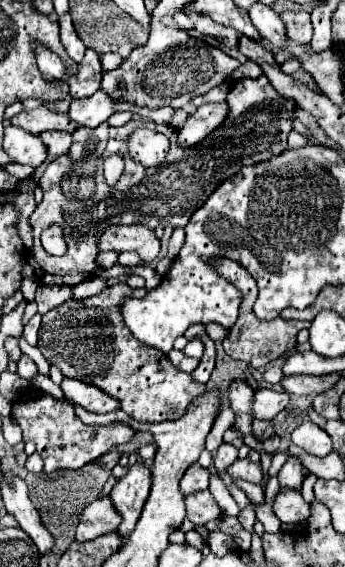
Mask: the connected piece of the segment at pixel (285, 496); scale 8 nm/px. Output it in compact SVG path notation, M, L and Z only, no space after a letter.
M280 489L278 495L274 497L272 509L282 523L292 523L292 521L304 523L306 517L310 515L310 505L304 503L298 489Z

